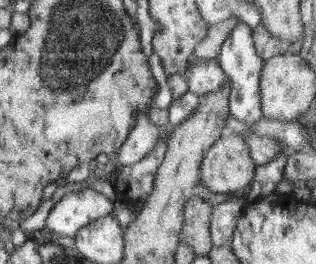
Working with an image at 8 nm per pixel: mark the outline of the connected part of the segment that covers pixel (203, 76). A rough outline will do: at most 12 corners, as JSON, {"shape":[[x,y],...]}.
{"shape":[[194,58],[189,90],[217,92],[227,78],[217,58]]}

